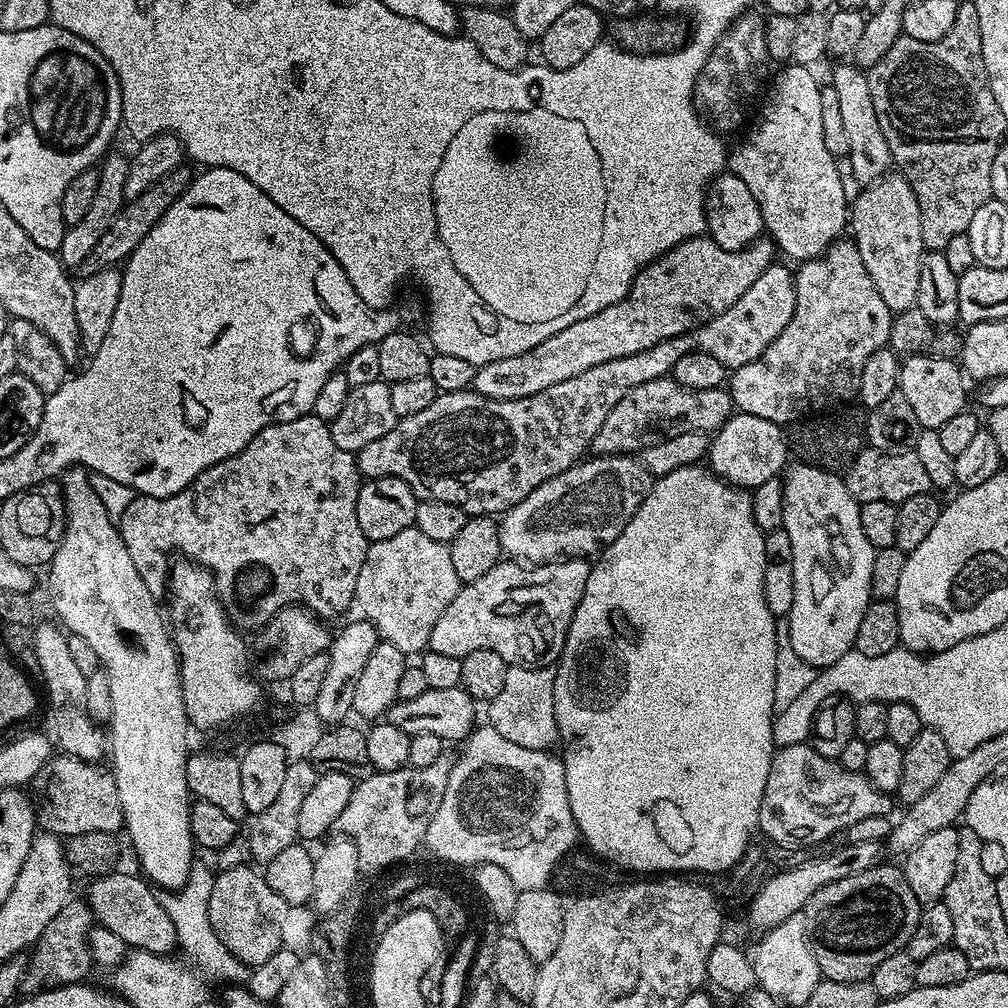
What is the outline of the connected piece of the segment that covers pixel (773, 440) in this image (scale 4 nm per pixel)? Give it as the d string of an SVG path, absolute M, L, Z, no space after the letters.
M737 411L711 437L706 464L712 473L732 487L751 490L762 486L762 482L777 479L789 463L788 456L790 460L788 437L781 425Z

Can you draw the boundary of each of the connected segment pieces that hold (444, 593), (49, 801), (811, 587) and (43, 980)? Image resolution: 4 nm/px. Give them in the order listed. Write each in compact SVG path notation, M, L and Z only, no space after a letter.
M413 526L389 540L369 543L366 562L358 573L354 604L360 607L359 615L376 627L383 643L398 646L406 654L420 654L428 648L430 632L442 618L442 610L454 602L461 587L448 545L426 538Z
M63 754L53 755L46 767L36 775L34 800L38 805L38 824L43 831L53 832L55 836L67 838L74 834L86 834L90 830L102 830L113 834L121 831L124 815L120 803L116 800L116 782L112 779L109 769L91 760L79 760Z
M796 462L783 473L782 487L783 529L790 534L790 550L794 550L794 602L787 615L789 642L794 654L803 663L819 670L838 662L842 654L855 649L858 625L873 599L870 574L878 549L862 531L860 501L852 497L850 490L846 490L843 479L837 473Z
M73 898L54 914L51 922L46 922L46 930L36 939L30 949L28 969L20 983L24 996L35 996L49 988L61 988L67 984L87 981L88 971L93 971L92 955L88 949L88 931L94 926L92 907L83 899Z

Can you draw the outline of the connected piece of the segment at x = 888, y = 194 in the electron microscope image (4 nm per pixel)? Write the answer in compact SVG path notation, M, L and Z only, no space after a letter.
M888 174L861 187L859 194L850 204L850 238L858 246L858 254L862 254L862 266L866 266L870 282L874 282L874 290L878 290L882 302L886 302L888 309L895 314L915 308L918 298L918 277L922 275L922 258L926 249L922 242L918 198L914 198L914 190L904 176Z

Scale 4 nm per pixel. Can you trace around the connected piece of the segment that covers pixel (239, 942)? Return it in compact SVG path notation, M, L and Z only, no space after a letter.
M255 867L226 868L215 873L208 903L210 926L214 926L214 934L218 934L222 946L243 964L255 966L266 962L270 954L282 947L285 943L284 919L288 912L289 904L270 890Z

